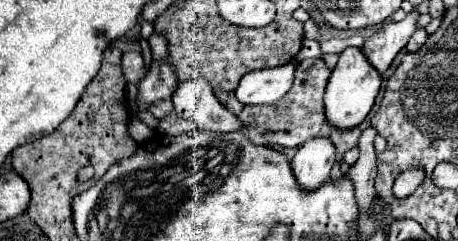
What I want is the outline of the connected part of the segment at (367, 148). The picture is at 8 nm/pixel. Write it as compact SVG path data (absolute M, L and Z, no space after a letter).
M368 127L362 131L358 139L360 157L350 167L348 177L354 181L356 187L356 199L358 205L366 211L370 207L370 201L374 197L374 179L376 179L376 151L374 151L374 139L378 131L374 127Z

